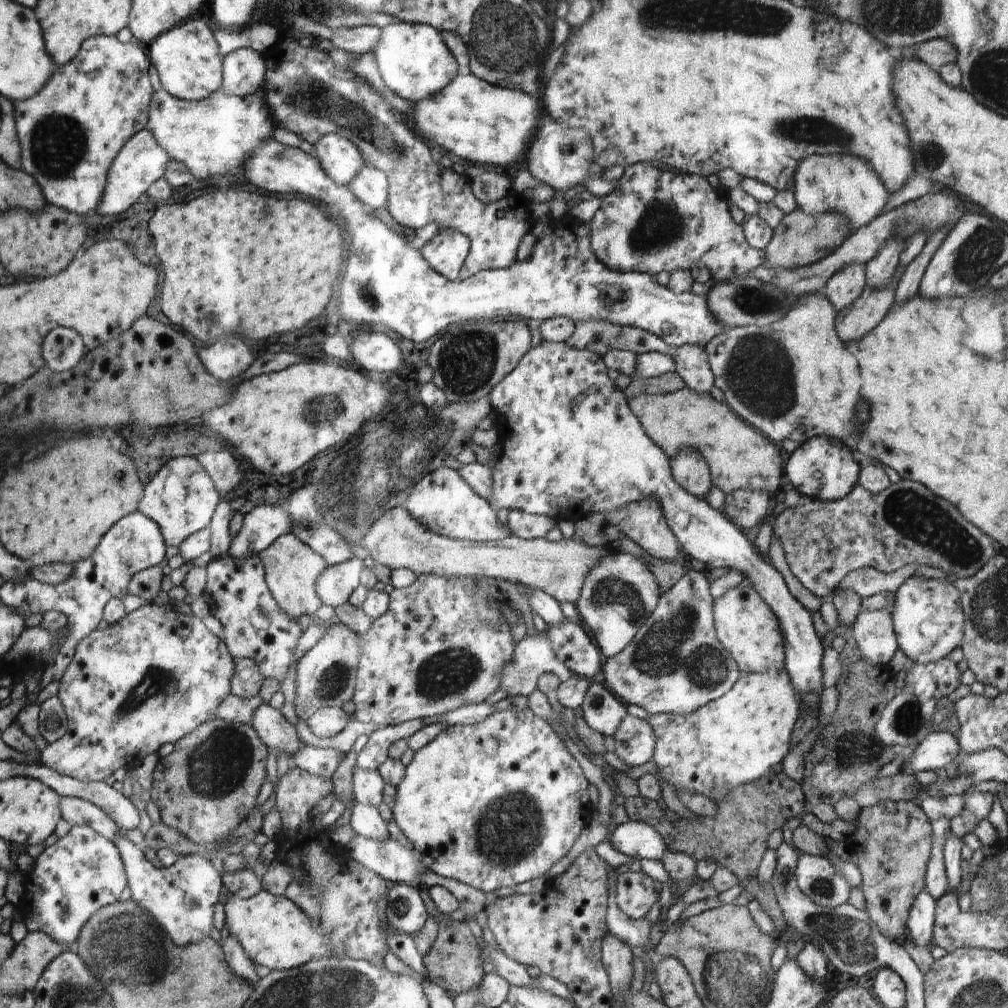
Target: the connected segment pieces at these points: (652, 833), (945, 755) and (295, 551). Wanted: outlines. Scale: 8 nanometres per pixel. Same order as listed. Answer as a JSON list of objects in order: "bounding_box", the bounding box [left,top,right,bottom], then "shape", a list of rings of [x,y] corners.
[{"bounding_box":[606,821,668,861],"shape":[[[628,821],[616,826],[606,841],[622,854],[650,860],[660,861],[668,849],[656,830],[640,821]]]},{"bounding_box":[902,730,959,773],"shape":[[[934,730],[930,734],[926,735],[926,738],[918,744],[914,754],[907,760],[902,762],[908,762],[911,769],[917,773],[920,770],[938,770],[938,768],[946,768],[957,756],[959,755],[959,742],[957,741],[956,734],[949,733],[948,731]]]},{"bounding_box":[257,533,329,619],"shape":[[[294,533],[283,534],[273,540],[268,548],[257,554],[265,565],[265,581],[274,600],[293,619],[302,614],[314,614],[320,608],[320,595],[317,593],[317,580],[329,564],[321,554],[314,551]]]}]

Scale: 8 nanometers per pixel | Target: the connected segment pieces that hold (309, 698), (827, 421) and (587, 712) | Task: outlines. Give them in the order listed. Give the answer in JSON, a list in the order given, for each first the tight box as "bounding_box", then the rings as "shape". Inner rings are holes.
[{"bounding_box":[296,620,363,720],"shape":[[[336,620],[327,626],[326,634],[297,660],[296,714],[306,720],[316,710],[340,707],[352,700],[356,688],[357,669],[360,668],[363,640],[361,635]]]},{"bounding_box":[704,292,862,453],"shape":[[[823,292],[805,294],[798,297],[786,316],[773,325],[767,328],[756,325],[734,329],[724,327],[718,336],[704,346],[714,384],[722,390],[724,402],[775,444],[784,439],[804,444],[812,437],[827,436],[841,440],[856,453],[858,438],[855,436],[852,418],[854,406],[860,398],[862,378],[856,358],[844,348],[837,335],[833,324],[836,313],[833,304]]]},{"bounding_box":[581,680,627,736],"shape":[[[591,680],[581,704],[582,718],[588,726],[603,734],[614,736],[627,716],[626,704],[615,696],[601,681]]]}]

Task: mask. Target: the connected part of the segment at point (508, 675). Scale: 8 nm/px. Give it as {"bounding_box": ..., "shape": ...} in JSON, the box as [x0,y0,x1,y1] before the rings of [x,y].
{"bounding_box":[498,632,573,696],"shape":[[[544,632],[539,636],[525,636],[517,648],[513,650],[513,657],[505,664],[498,690],[504,690],[507,696],[527,696],[536,690],[539,676],[544,673],[556,675],[560,682],[568,680],[573,672],[566,668],[562,661],[554,654],[550,641]]]}

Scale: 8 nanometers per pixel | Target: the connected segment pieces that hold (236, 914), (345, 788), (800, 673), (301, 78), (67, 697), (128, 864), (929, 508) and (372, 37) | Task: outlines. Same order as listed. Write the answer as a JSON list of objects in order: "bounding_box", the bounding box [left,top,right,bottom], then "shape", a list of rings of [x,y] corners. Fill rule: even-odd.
[{"bounding_box":[224,890,326,971],"shape":[[[262,890],[247,899],[233,896],[224,906],[230,935],[238,939],[248,958],[260,966],[266,966],[271,971],[297,969],[326,954],[322,946],[323,930],[320,930],[320,924],[316,926],[316,932],[310,932],[310,920],[306,918],[306,913],[284,895],[279,897]]]},{"bounding_box":[330,751,357,808],"shape":[[[352,751],[342,755],[330,776],[332,791],[346,808],[357,804],[353,796],[353,772],[356,769],[357,756]]]},{"bounding_box":[488,340,824,706],"shape":[[[547,340],[541,341],[537,346],[534,346],[532,350],[529,350],[524,357],[521,358],[520,364],[513,370],[512,373],[508,374],[492,390],[488,395],[491,401],[491,407],[493,408],[493,418],[497,421],[498,431],[498,446],[500,447],[499,457],[494,467],[491,468],[491,475],[493,478],[493,491],[489,502],[495,509],[502,510],[514,510],[518,509],[527,513],[535,515],[544,515],[551,519],[559,522],[561,520],[572,520],[576,522],[581,518],[592,512],[608,512],[614,509],[620,509],[623,506],[636,502],[637,500],[652,497],[655,498],[663,510],[664,516],[671,527],[673,527],[674,534],[678,537],[678,542],[682,543],[683,550],[690,554],[692,558],[708,564],[714,568],[731,568],[739,570],[752,585],[752,588],[758,592],[762,597],[762,600],[774,611],[775,617],[778,619],[779,627],[783,636],[783,643],[785,646],[785,666],[786,672],[789,674],[791,685],[794,690],[799,694],[802,702],[806,702],[808,706],[818,706],[821,692],[824,690],[822,684],[822,657],[823,657],[823,644],[821,638],[818,636],[816,629],[813,625],[811,613],[807,608],[804,608],[788,590],[785,580],[782,575],[772,566],[765,562],[761,553],[758,549],[746,539],[746,534],[739,527],[737,527],[730,519],[724,516],[719,510],[712,509],[703,498],[696,498],[691,495],[689,491],[684,490],[678,482],[673,478],[672,467],[670,466],[669,456],[646,434],[644,427],[641,425],[640,419],[634,414],[629,404],[626,404],[626,398],[622,394],[622,390],[616,388],[616,384],[608,378],[608,372],[606,372],[606,365],[604,358],[601,355],[597,355],[594,351],[590,350],[578,350],[576,347],[569,347],[566,343],[555,343],[548,342]],[[510,476],[514,476],[514,484],[518,492],[510,490]]]},{"bounding_box":[261,34,532,281],"shape":[[[286,34],[284,40],[280,40],[276,46],[261,53],[265,59],[266,69],[265,82],[262,86],[265,103],[269,112],[273,115],[273,122],[278,127],[287,128],[297,134],[301,140],[310,144],[317,143],[325,134],[336,133],[349,138],[364,155],[366,164],[376,166],[384,172],[389,186],[387,207],[392,218],[400,226],[418,230],[430,222],[435,222],[440,228],[459,230],[467,237],[473,238],[473,249],[466,257],[464,268],[461,269],[458,280],[463,281],[481,271],[488,269],[505,269],[514,264],[516,250],[522,240],[522,236],[532,230],[532,217],[526,204],[531,204],[530,199],[516,194],[518,202],[514,202],[510,208],[504,210],[505,198],[490,204],[483,203],[481,199],[474,198],[470,190],[471,180],[468,176],[458,176],[452,169],[441,167],[435,160],[430,158],[430,148],[420,140],[419,136],[412,134],[412,128],[408,128],[406,122],[402,122],[380,96],[363,78],[356,76],[350,69],[340,68],[326,56],[324,51],[317,50],[316,46],[302,47],[295,41],[294,36]]]},{"bounding_box":[37,602,235,782],"shape":[[[153,602],[124,615],[118,622],[108,625],[104,630],[94,629],[88,637],[84,637],[76,645],[70,664],[58,680],[57,695],[62,701],[67,716],[66,732],[64,736],[61,736],[55,743],[49,743],[47,748],[39,753],[37,762],[82,782],[98,782],[104,781],[106,776],[110,776],[118,768],[130,766],[134,760],[138,758],[142,760],[144,756],[148,757],[150,752],[158,752],[158,748],[162,748],[164,744],[177,743],[181,738],[192,733],[194,729],[211,720],[213,712],[230,692],[230,680],[233,680],[232,674],[235,674],[234,658],[230,656],[230,650],[226,650],[226,645],[218,636],[214,636],[204,621],[194,617],[192,613],[183,614],[172,606],[157,606]]]},{"bounding_box":[117,834,222,947],"shape":[[[124,834],[117,839],[117,846],[128,875],[131,899],[154,915],[158,926],[173,939],[173,943],[187,947],[208,939],[214,904],[222,890],[222,880],[214,866],[198,854],[180,855],[171,866],[156,868],[144,857],[142,846],[135,845]]]},{"bounding_box":[774,478,994,600],"shape":[[[902,478],[876,494],[857,484],[850,494],[837,501],[801,500],[795,507],[786,507],[775,518],[774,534],[784,549],[786,564],[791,567],[792,574],[806,590],[823,600],[829,598],[842,578],[856,569],[872,567],[883,573],[891,573],[914,563],[941,568],[957,578],[968,578],[994,556],[994,542],[976,526],[966,522],[956,506],[934,496],[930,490],[926,490],[926,486]]]},{"bounding_box":[328,25,380,53],"shape":[[[362,25],[358,27],[340,27],[332,29],[332,36],[328,39],[336,49],[347,53],[370,53],[380,34],[379,27]]]}]

